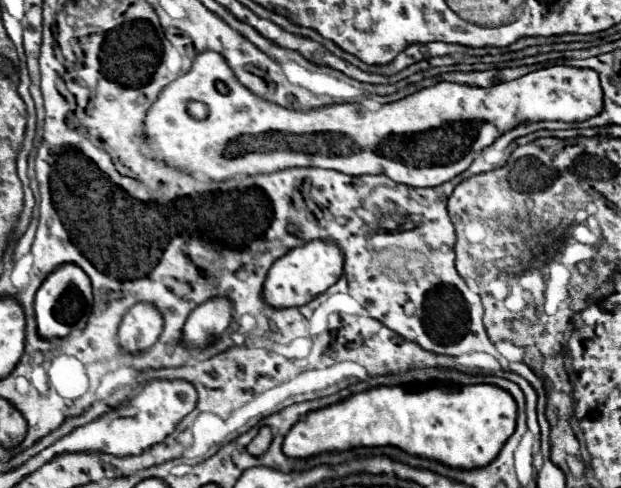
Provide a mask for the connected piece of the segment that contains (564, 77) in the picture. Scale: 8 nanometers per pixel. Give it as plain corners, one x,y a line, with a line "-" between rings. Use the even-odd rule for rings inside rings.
206,51
194,59
194,65
188,73
166,85
154,101
154,105
148,109
144,119
146,139
142,149
152,159
162,161
168,167
174,167
194,177
204,175
210,181
266,175
292,167
322,167
354,177
382,173
392,181
410,187
438,187
464,173
474,161
474,157
508,129
524,121
584,121
600,113
600,101
602,93
596,71
554,65
532,71
516,81
494,85
492,89
440,81
406,99
382,105
378,111
370,111
360,103
290,111
280,109
278,105
272,105
268,101
260,101
260,97
248,93
248,89
244,89
236,81
224,57
-
190,101
204,103
208,107
208,117
200,121
190,117
186,111

